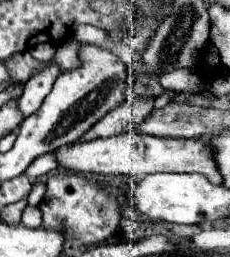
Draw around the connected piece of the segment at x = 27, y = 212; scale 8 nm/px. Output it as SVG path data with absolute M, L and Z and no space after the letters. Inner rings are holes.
M27 206L23 210L23 216L21 216L21 224L27 226L27 228L39 228L43 224L43 218L41 218L41 210L37 206Z

